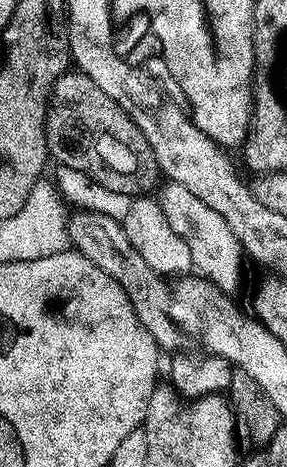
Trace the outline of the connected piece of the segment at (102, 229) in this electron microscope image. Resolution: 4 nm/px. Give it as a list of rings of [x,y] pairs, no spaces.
[[[80,210],[69,216],[69,235],[75,250],[83,257],[87,257],[87,261],[99,265],[99,269],[103,269],[103,273],[107,273],[107,277],[114,279],[119,289],[127,293],[127,301],[131,301],[131,309],[135,309],[135,317],[139,317],[143,329],[151,333],[158,348],[162,352],[179,350],[183,332],[169,312],[170,284],[166,276],[155,273],[155,269],[151,269],[151,265],[147,265],[147,261],[139,257],[135,245],[127,241],[124,226],[109,216]]]

